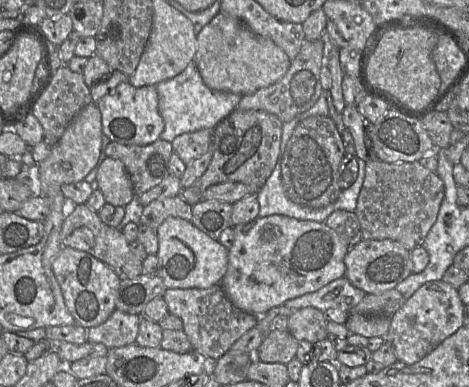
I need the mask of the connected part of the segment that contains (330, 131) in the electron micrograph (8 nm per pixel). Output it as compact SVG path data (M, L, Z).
M310 116L300 121L282 159L281 175L286 195L296 204L309 208L324 208L334 203L342 191L339 166L344 155L340 133L330 116Z

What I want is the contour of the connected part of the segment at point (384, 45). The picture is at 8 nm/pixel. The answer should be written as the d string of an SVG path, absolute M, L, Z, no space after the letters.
M423 26L385 32L368 60L368 81L394 95L407 107L422 109L441 93L440 76L432 59L439 36L443 35Z

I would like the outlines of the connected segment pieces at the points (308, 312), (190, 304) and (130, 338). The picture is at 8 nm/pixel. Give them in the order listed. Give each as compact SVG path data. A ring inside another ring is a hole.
M314 307L296 310L288 319L288 331L299 341L317 343L328 338L324 313Z
M220 283L209 288L167 289L163 296L169 313L183 322L183 331L194 350L211 363L227 353L247 331L256 327L258 318L237 308L225 295Z
M116 309L107 321L87 329L88 341L102 343L108 349L134 344L136 343L141 317Z

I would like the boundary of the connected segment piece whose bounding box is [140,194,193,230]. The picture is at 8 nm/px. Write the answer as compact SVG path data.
M180 195L159 198L144 207L140 224L157 229L168 217L192 221L192 207Z

